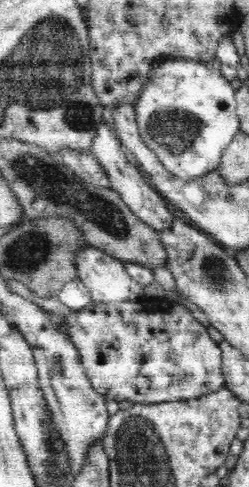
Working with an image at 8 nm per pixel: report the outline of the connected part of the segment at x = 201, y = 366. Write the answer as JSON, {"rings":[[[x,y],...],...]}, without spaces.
{"rings":[[[159,298],[111,304],[92,302],[85,309],[73,310],[65,319],[65,333],[80,353],[86,377],[105,399],[118,402],[126,399],[133,404],[175,402],[199,399],[225,386],[220,344],[209,336],[207,327],[180,304]]]}

